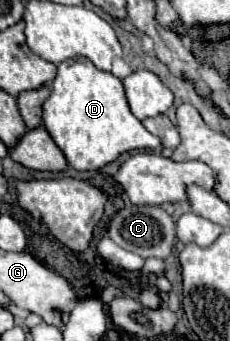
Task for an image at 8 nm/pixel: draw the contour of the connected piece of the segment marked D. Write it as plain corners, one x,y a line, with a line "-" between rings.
90,60
58,64
52,94
44,102
44,126
74,170
100,170
130,150
154,150
162,142
130,112
124,84
112,72
98,70

